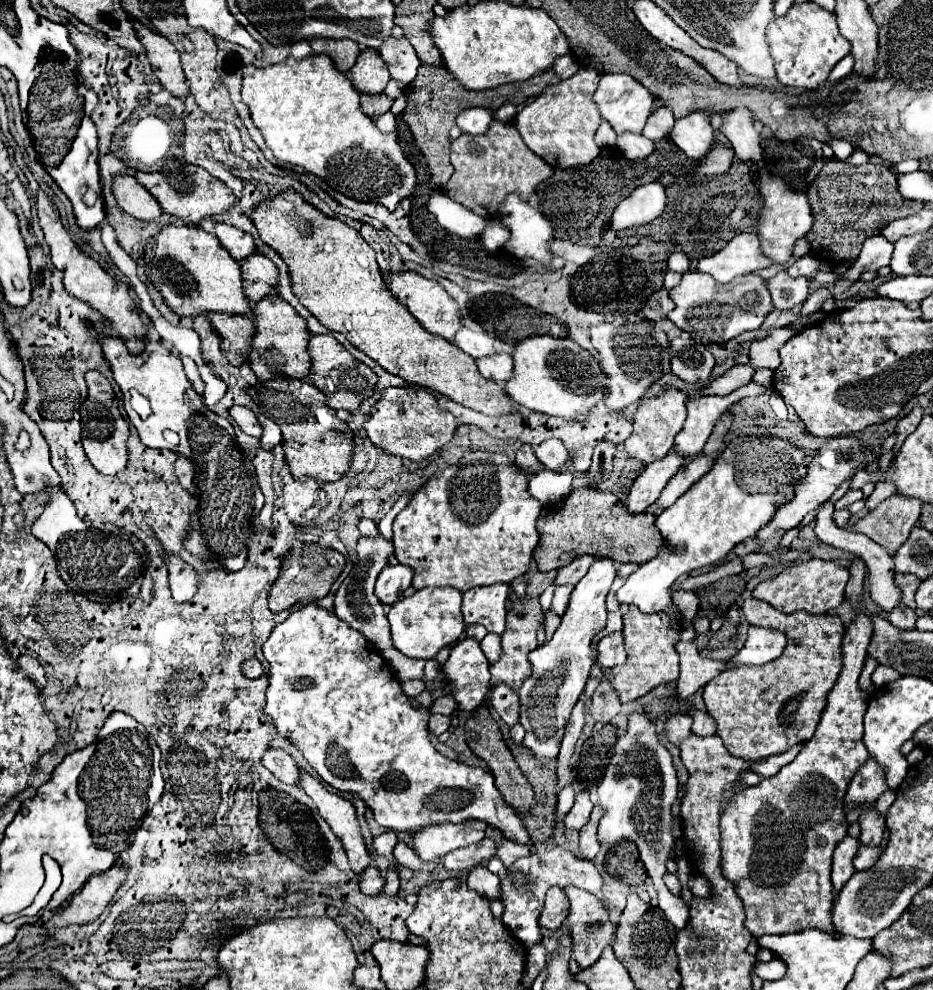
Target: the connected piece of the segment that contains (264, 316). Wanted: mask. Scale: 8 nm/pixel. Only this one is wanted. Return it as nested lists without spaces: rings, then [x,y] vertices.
[[[273,295],[269,299],[263,299],[255,305],[253,315],[257,317],[255,323],[255,337],[253,337],[253,351],[249,355],[249,363],[253,373],[261,383],[273,381],[273,379],[309,379],[311,375],[311,355],[307,351],[307,343],[311,339],[311,333],[307,329],[305,319],[279,295]]]

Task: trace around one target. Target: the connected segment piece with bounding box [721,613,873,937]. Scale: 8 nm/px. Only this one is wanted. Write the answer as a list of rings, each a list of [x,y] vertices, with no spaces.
[[[859,613],[853,625],[847,627],[843,637],[843,669],[827,695],[827,707],[821,715],[819,727],[805,743],[801,753],[785,765],[777,775],[763,779],[755,787],[747,787],[731,797],[721,815],[721,869],[727,881],[737,883],[735,891],[745,907],[745,927],[755,935],[785,935],[801,929],[821,929],[829,935],[837,935],[831,911],[833,911],[833,887],[831,887],[831,855],[837,843],[847,837],[847,817],[843,811],[843,799],[847,787],[857,769],[871,757],[863,743],[863,715],[871,699],[861,691],[857,679],[867,659],[867,647],[873,635],[873,623],[865,613]]]

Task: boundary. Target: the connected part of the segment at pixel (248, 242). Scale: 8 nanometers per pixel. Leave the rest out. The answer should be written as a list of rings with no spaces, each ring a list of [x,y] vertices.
[[[217,223],[215,235],[227,247],[231,257],[237,259],[237,261],[243,261],[243,259],[257,253],[257,245],[253,241],[253,235],[249,235],[245,231],[239,231],[239,229],[235,229],[231,225],[225,225],[225,223]]]

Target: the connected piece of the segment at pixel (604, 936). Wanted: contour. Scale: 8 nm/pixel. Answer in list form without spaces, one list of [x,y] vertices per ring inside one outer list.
[[[571,885],[571,887],[565,887],[563,889],[565,895],[569,897],[569,903],[571,903],[571,909],[569,909],[569,915],[567,915],[567,923],[571,927],[571,939],[573,939],[573,957],[575,961],[579,963],[581,969],[587,969],[591,967],[599,955],[603,953],[603,949],[611,943],[611,937],[613,937],[613,925],[609,921],[609,913],[603,905],[601,899],[597,899],[595,895]]]

